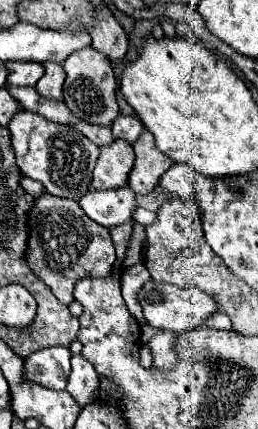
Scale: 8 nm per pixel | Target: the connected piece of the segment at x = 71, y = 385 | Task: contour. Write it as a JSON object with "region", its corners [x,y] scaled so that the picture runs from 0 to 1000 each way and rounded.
{"region":[[[275,828],[275,869],[260,888],[260,911],[322,949],[376,930],[384,921],[384,874],[360,851],[329,841],[322,828]]]}

